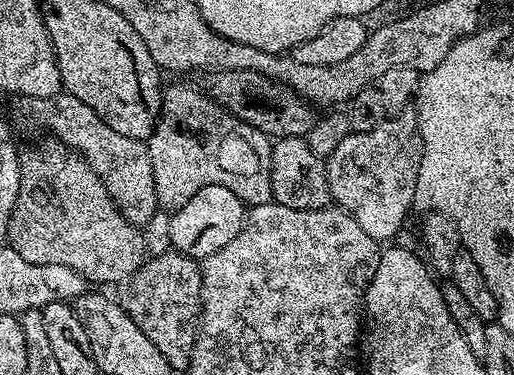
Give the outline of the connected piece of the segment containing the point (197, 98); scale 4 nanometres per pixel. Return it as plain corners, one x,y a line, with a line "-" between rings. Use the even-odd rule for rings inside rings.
177,83
174,87
166,86
161,96
161,114
157,127
147,140
151,169
155,175
155,193
157,194
158,208
167,209
166,212
178,211
199,189
207,185
223,185
235,193
241,202
250,208
258,207
272,200
271,181
271,153
273,143
268,135
259,129
239,121
230,111
225,111
221,106
210,99
204,90
188,87
185,83

